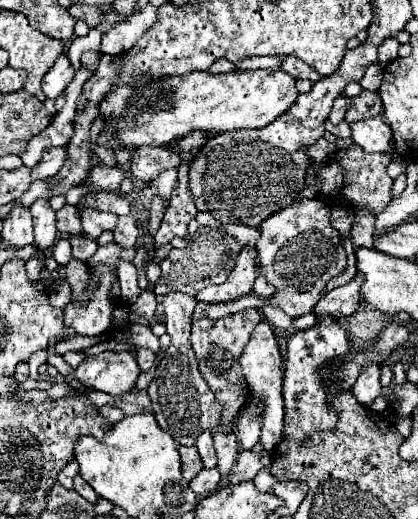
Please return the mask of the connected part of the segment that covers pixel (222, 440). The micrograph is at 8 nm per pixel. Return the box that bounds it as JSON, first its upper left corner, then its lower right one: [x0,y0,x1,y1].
[213,431,241,475]

